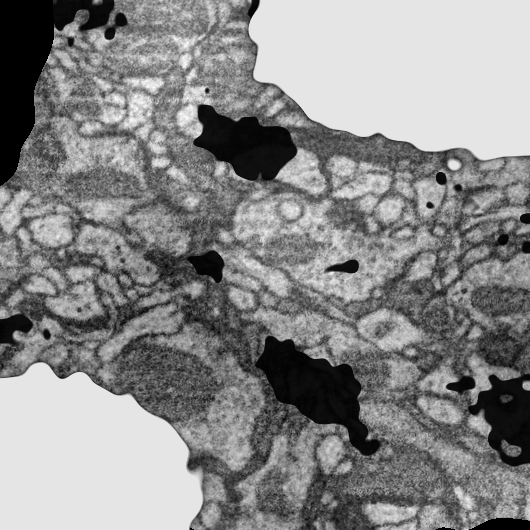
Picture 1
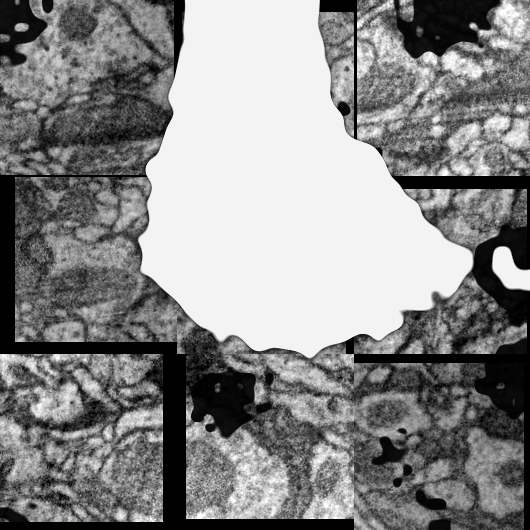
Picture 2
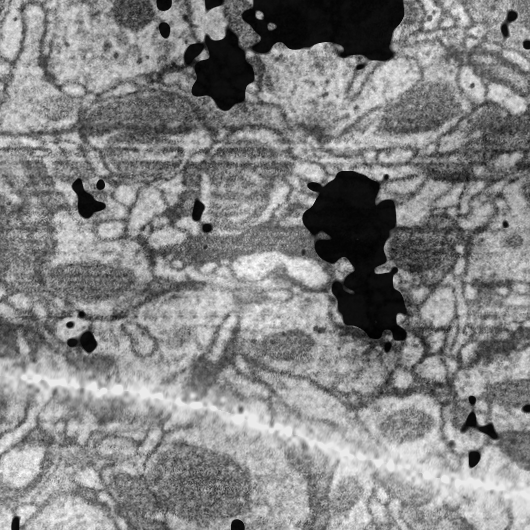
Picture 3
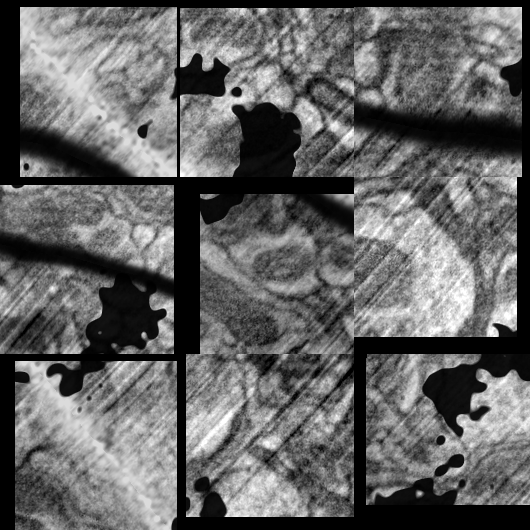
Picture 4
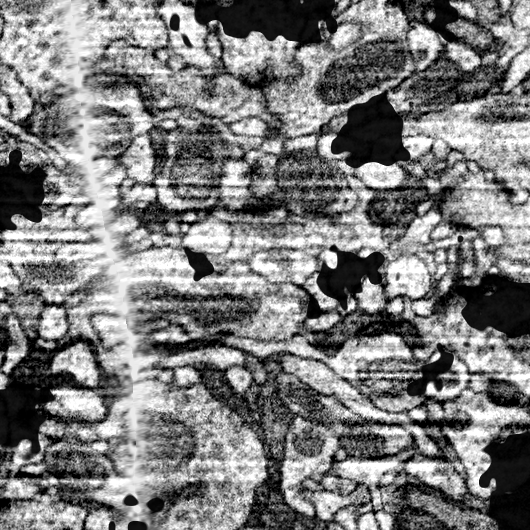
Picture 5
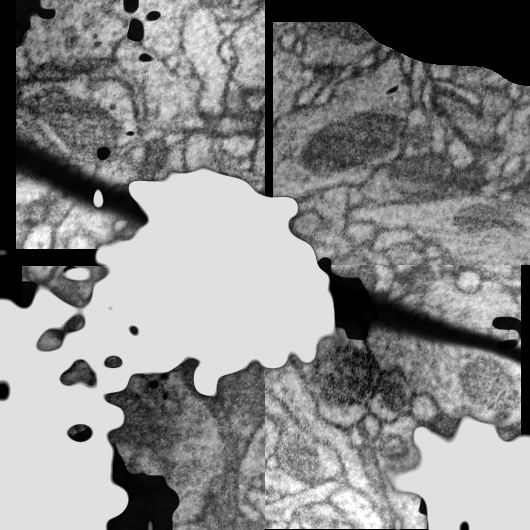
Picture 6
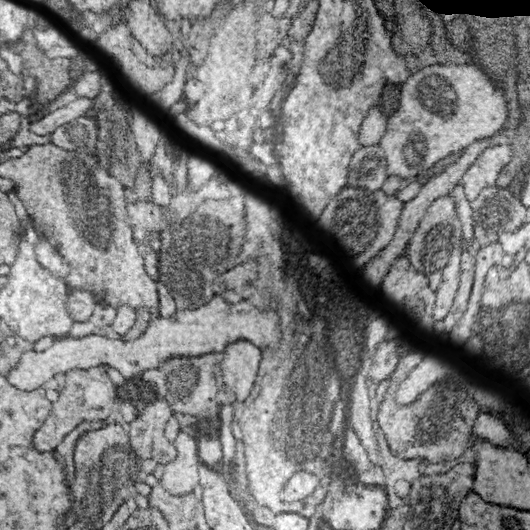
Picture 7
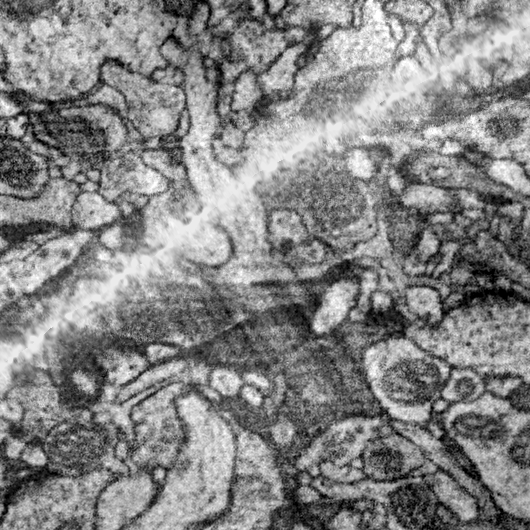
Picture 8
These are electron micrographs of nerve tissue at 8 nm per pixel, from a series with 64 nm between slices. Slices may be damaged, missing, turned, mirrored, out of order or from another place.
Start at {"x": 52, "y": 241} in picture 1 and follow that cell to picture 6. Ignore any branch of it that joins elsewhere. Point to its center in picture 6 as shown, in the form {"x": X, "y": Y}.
{"x": 39, "y": 242}

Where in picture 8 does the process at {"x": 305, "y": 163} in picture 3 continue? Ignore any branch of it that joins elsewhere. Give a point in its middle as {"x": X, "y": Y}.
{"x": 231, "y": 137}

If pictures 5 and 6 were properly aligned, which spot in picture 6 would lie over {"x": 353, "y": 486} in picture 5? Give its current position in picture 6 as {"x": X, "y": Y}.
{"x": 277, "y": 498}

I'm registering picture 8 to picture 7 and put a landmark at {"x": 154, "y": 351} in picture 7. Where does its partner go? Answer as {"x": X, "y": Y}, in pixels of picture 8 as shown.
{"x": 206, "y": 173}

